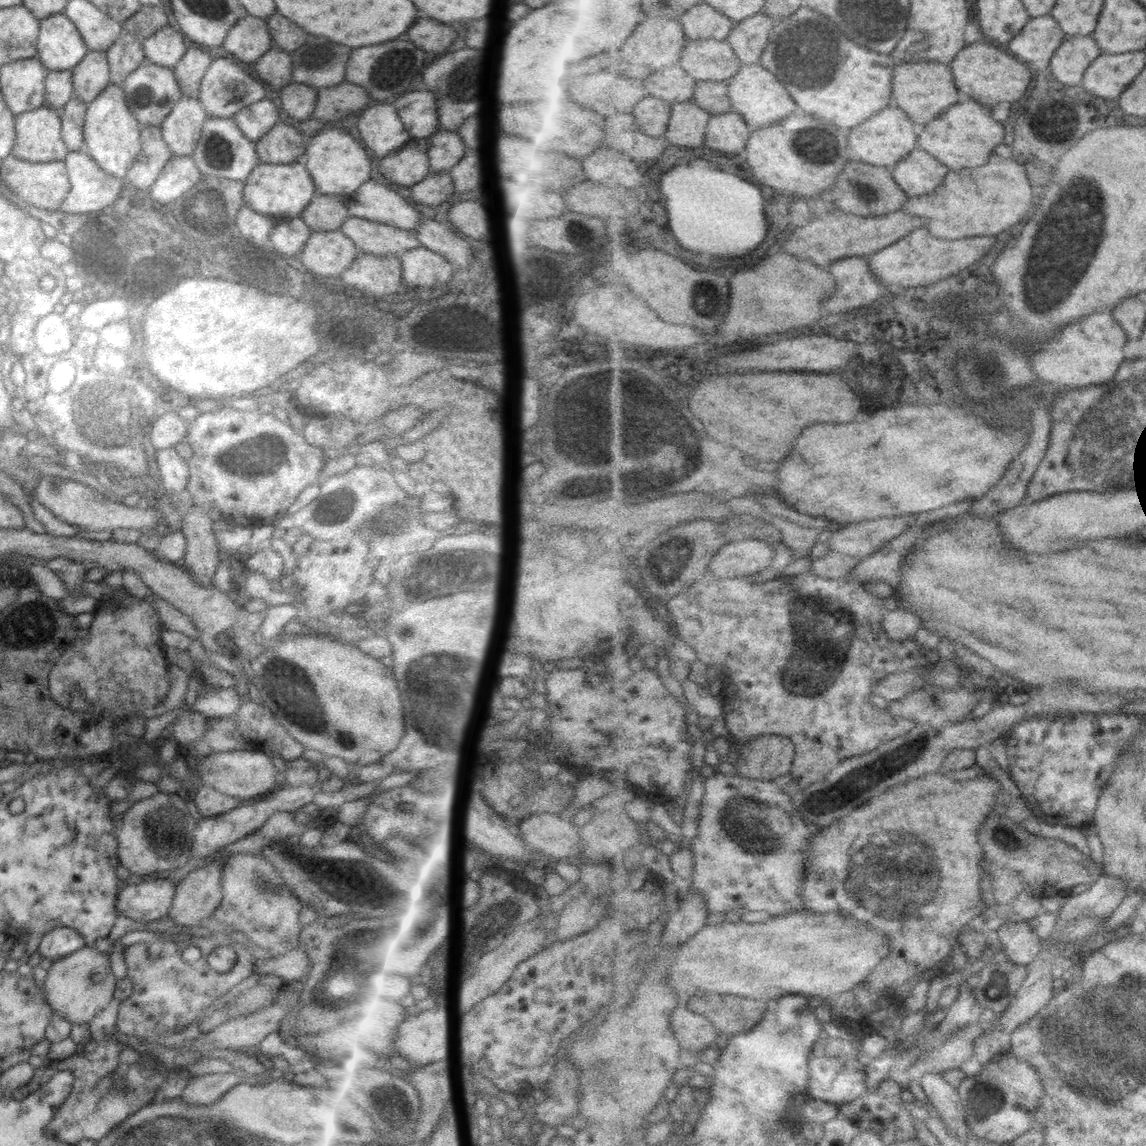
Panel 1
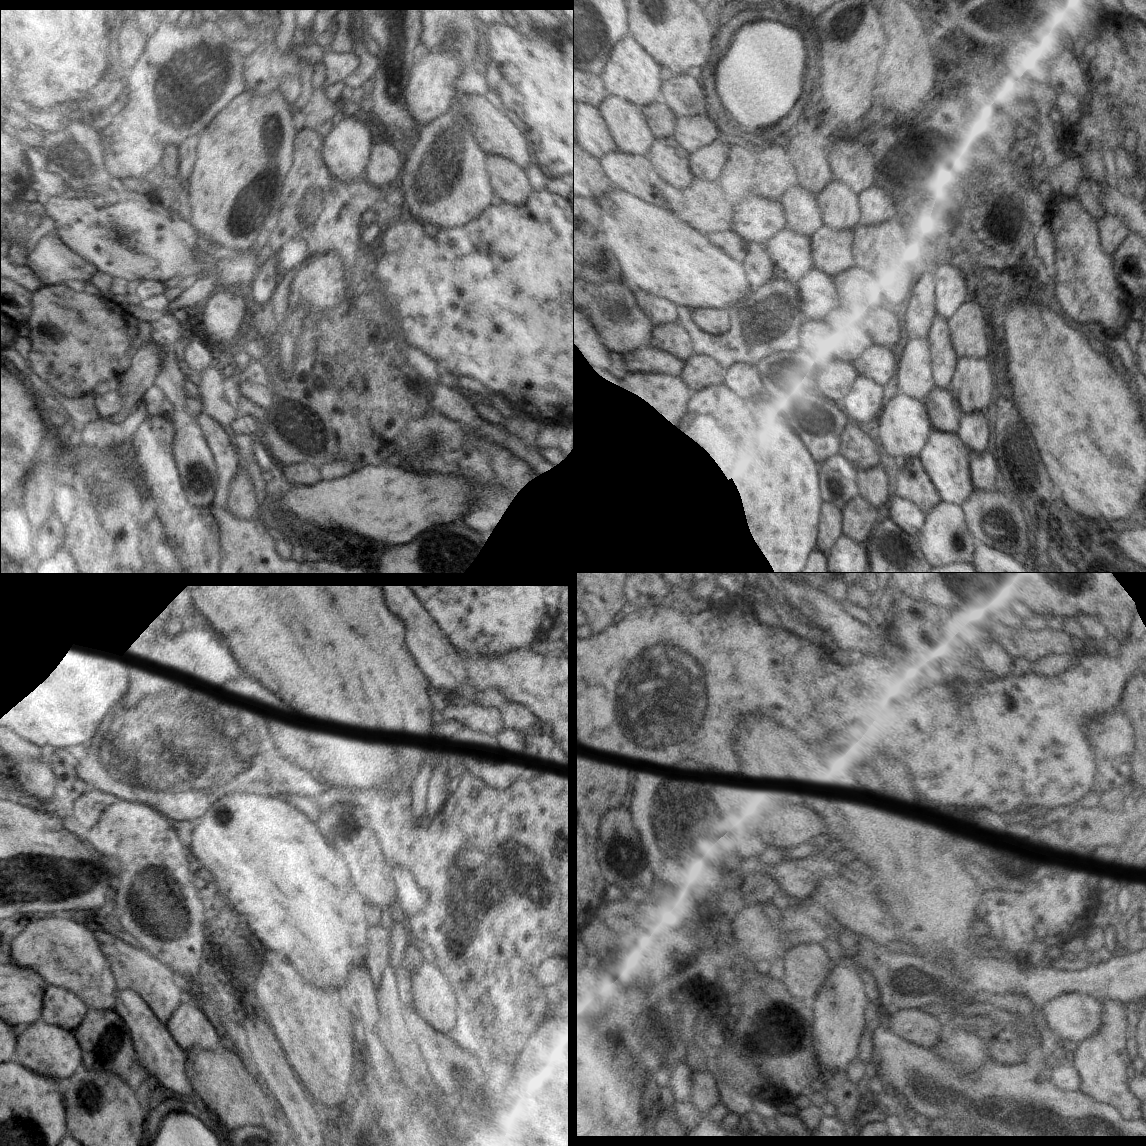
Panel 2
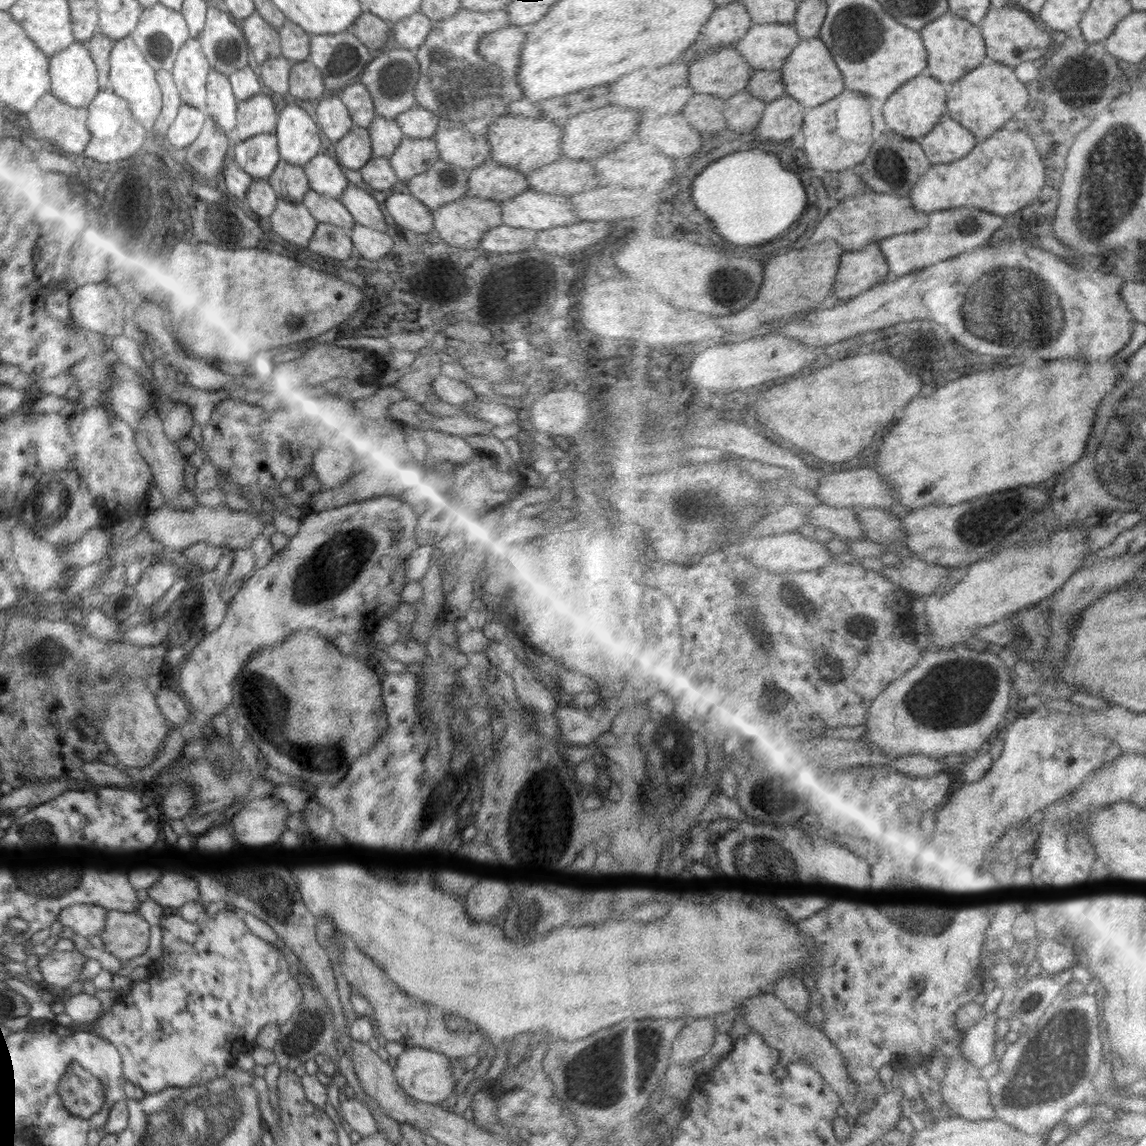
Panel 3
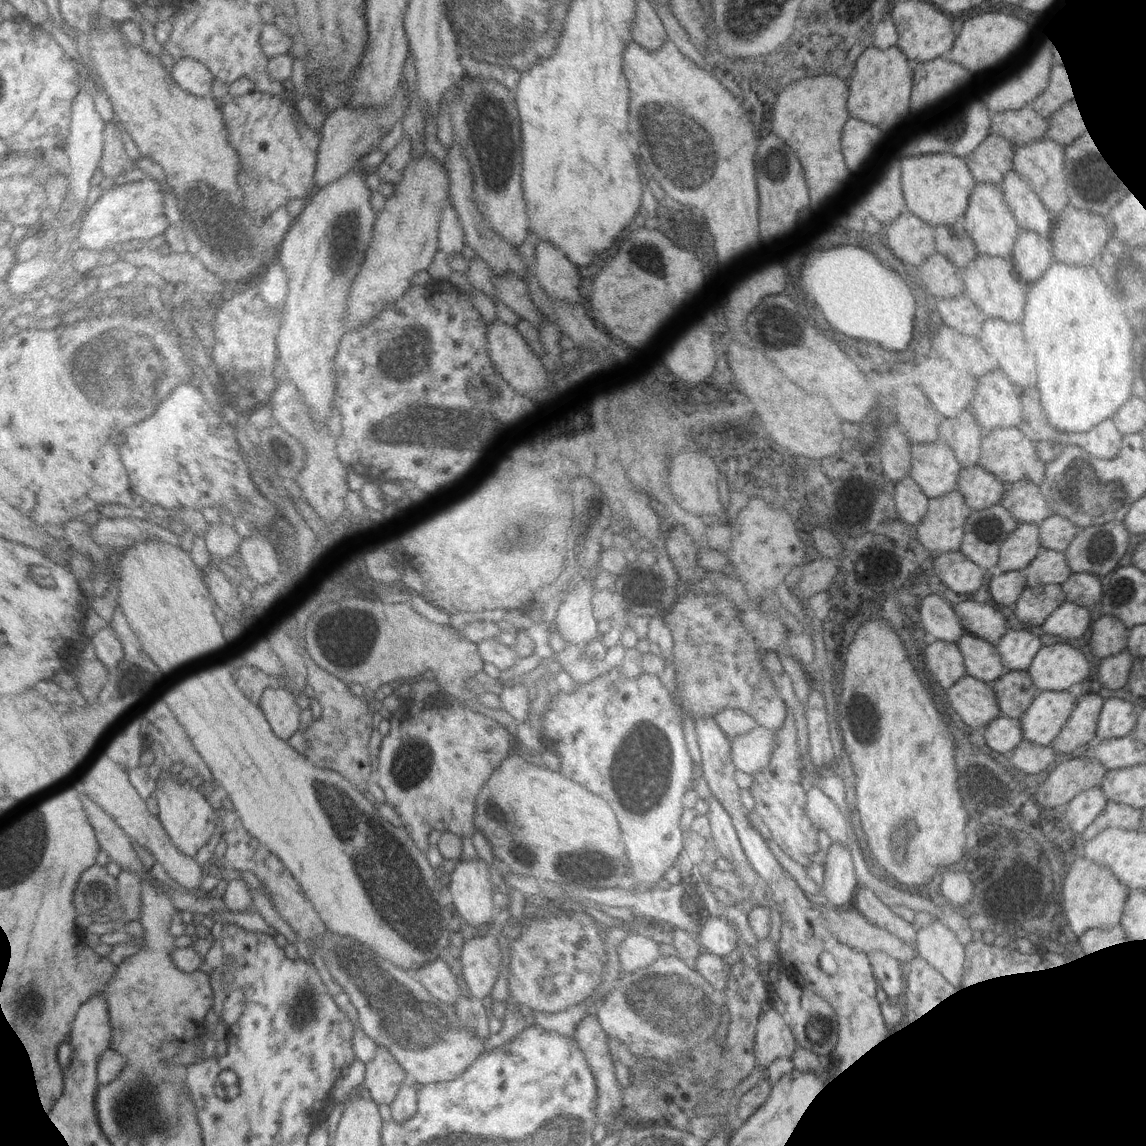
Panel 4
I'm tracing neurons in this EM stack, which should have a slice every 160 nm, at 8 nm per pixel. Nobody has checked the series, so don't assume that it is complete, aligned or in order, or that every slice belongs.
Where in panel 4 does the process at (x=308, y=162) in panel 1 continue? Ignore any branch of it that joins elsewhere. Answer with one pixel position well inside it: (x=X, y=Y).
(x=1058, y=667)

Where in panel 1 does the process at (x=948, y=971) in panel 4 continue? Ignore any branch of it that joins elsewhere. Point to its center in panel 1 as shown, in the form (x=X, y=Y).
(x=53, y=335)

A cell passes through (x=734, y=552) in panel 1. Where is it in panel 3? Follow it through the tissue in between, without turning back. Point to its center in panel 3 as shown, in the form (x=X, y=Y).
(x=787, y=552)

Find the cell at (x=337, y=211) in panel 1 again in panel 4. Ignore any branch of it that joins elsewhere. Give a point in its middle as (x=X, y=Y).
(x=1013, y=691)

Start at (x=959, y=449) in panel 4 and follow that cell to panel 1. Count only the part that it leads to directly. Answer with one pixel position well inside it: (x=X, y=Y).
(x=551, y=170)

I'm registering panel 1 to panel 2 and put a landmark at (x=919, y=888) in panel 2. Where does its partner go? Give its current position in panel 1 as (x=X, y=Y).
(x=596, y=955)

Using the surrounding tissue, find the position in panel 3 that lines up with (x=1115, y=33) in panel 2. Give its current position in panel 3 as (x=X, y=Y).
(x=516, y=475)

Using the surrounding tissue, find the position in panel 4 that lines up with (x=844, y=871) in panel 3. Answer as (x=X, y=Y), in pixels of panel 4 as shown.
(x=202, y=425)

